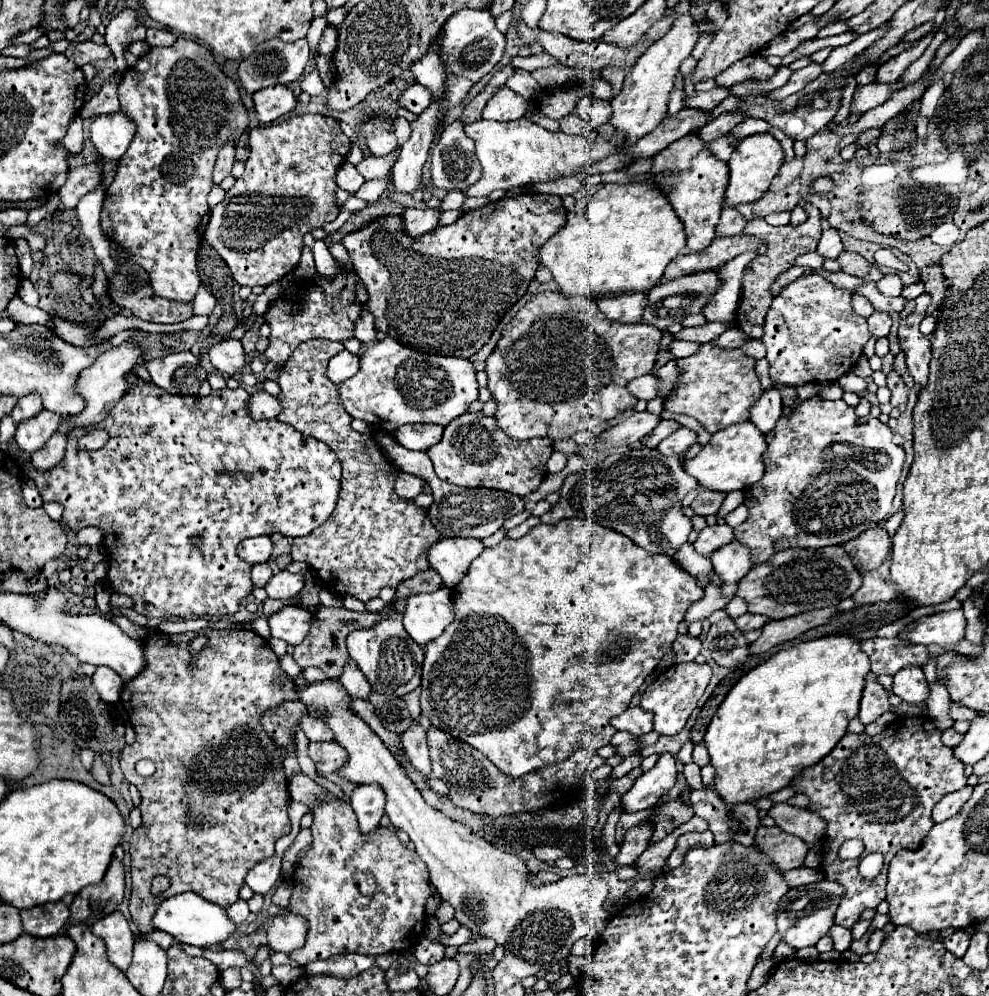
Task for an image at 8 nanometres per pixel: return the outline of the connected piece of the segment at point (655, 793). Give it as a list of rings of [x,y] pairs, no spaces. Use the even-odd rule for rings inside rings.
[[[664,752],[658,760],[658,764],[644,772],[630,792],[626,792],[620,800],[620,808],[624,812],[638,812],[654,808],[662,798],[668,794],[668,790],[676,782],[676,758],[670,752]]]

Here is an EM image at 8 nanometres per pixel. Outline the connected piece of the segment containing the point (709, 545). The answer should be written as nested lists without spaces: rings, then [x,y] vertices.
[[[714,524],[714,526],[706,526],[700,534],[698,540],[694,544],[696,552],[708,556],[712,554],[716,548],[728,544],[734,540],[734,530],[728,524]]]

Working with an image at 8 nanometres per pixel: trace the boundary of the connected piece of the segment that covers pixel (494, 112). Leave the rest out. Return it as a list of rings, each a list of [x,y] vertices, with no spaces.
[[[504,86],[504,88],[500,88],[500,92],[496,96],[492,96],[492,100],[488,102],[488,106],[482,112],[482,118],[508,122],[508,120],[522,118],[526,114],[526,110],[528,110],[528,102]]]

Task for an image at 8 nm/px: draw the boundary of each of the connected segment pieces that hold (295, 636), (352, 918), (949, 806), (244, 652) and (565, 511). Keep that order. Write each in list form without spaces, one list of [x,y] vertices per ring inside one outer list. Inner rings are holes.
[[[284,606],[268,618],[268,624],[274,638],[280,638],[296,646],[310,632],[312,614],[300,606]]]
[[[328,800],[318,802],[310,808],[314,822],[310,826],[312,844],[298,860],[294,872],[294,890],[290,898],[290,910],[306,916],[310,930],[302,948],[290,954],[290,958],[298,966],[306,966],[312,960],[326,960],[334,954],[368,954],[380,956],[386,952],[402,952],[412,950],[424,932],[424,904],[432,896],[428,868],[420,860],[420,856],[408,850],[398,834],[390,828],[376,828],[370,834],[364,834],[356,822],[356,814],[352,812],[350,804],[342,800]]]
[[[964,786],[960,792],[952,792],[952,794],[944,796],[944,800],[940,800],[940,802],[934,806],[934,810],[932,810],[932,820],[934,820],[934,824],[944,822],[944,820],[948,820],[950,816],[958,814],[958,810],[960,810],[962,804],[970,798],[970,794],[972,794],[972,788],[970,788],[970,786]]]
[[[148,630],[148,636],[142,640],[142,646],[144,646],[144,662],[146,662],[146,668],[132,680],[128,680],[120,692],[120,700],[124,704],[124,692],[128,692],[126,696],[126,702],[130,704],[130,722],[134,726],[134,732],[136,732],[136,742],[126,746],[124,752],[122,752],[122,758],[120,758],[120,768],[126,776],[128,782],[132,782],[140,794],[142,794],[142,804],[140,804],[140,810],[142,810],[142,826],[138,830],[134,830],[132,834],[132,840],[130,840],[130,856],[132,856],[132,896],[130,896],[130,914],[132,914],[132,920],[134,924],[138,926],[140,932],[152,932],[152,912],[156,910],[156,904],[160,904],[162,900],[178,894],[178,892],[196,892],[198,896],[202,896],[204,900],[212,902],[212,904],[228,904],[232,906],[240,896],[240,888],[244,886],[244,878],[248,874],[248,870],[252,866],[256,866],[258,862],[262,862],[264,858],[268,856],[274,856],[274,844],[278,838],[290,834],[290,820],[288,820],[288,800],[290,800],[290,794],[288,794],[288,784],[286,784],[286,776],[282,772],[282,756],[284,756],[284,750],[280,746],[276,746],[272,742],[272,738],[264,732],[262,724],[260,724],[260,718],[272,710],[272,708],[278,708],[282,702],[286,700],[300,700],[298,696],[298,690],[296,690],[296,684],[294,680],[282,672],[280,668],[280,662],[278,662],[278,656],[272,652],[268,640],[260,638],[256,632],[252,630],[198,630],[198,632],[186,632],[186,634],[174,634],[174,636],[168,636],[168,634],[162,634],[160,630]],[[196,640],[202,640],[202,648],[198,652],[192,652],[192,644]],[[142,758],[148,758],[156,764],[156,772],[148,778],[136,774],[134,770],[134,764]],[[154,876],[168,876],[170,878],[170,888],[160,894],[158,898],[152,896],[150,892],[150,884],[152,884],[152,878]]]
[[[636,448],[626,454],[612,454],[594,468],[570,474],[560,488],[560,502],[540,520],[556,524],[564,518],[588,518],[628,536],[648,552],[674,556],[692,532],[692,522],[682,512],[682,500],[696,486],[696,480],[682,470],[680,456],[662,456],[658,450]]]

